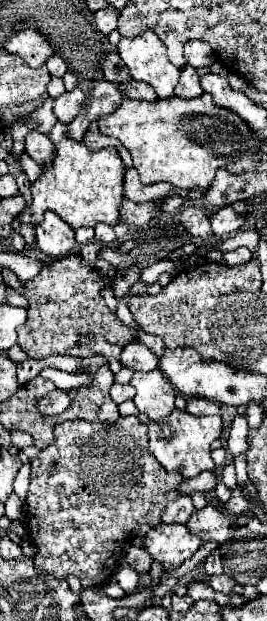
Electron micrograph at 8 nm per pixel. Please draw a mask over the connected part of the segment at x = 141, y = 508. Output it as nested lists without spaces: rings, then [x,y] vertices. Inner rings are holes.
[[[124,416],[116,422],[86,422],[68,420],[54,426],[54,444],[40,450],[30,462],[30,490],[26,496],[24,526],[36,548],[34,564],[54,578],[68,578],[70,574],[82,580],[82,588],[106,584],[116,564],[130,546],[132,534],[140,526],[158,526],[160,516],[170,500],[184,496],[178,486],[184,476],[180,472],[166,472],[148,450],[148,430],[136,416]]]

